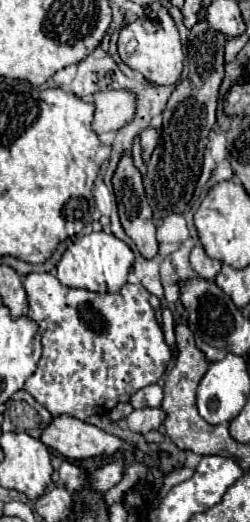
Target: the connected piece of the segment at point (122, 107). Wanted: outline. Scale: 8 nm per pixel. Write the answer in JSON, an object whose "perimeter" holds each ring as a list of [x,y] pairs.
{"perimeter":[[[125,90],[97,92],[93,94],[93,104],[95,118],[91,126],[97,134],[115,132],[135,116],[135,96]]]}

